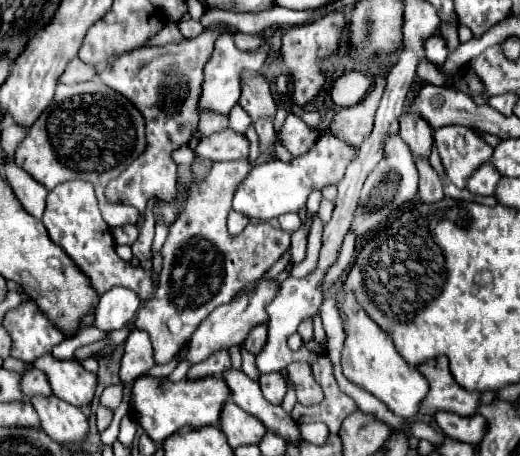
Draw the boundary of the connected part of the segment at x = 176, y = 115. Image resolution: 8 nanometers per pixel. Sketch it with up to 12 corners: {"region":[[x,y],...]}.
{"region":[[224,28],[130,50],[98,78],[146,118],[148,146],[108,184],[144,216],[176,200],[170,154],[198,122]]}

